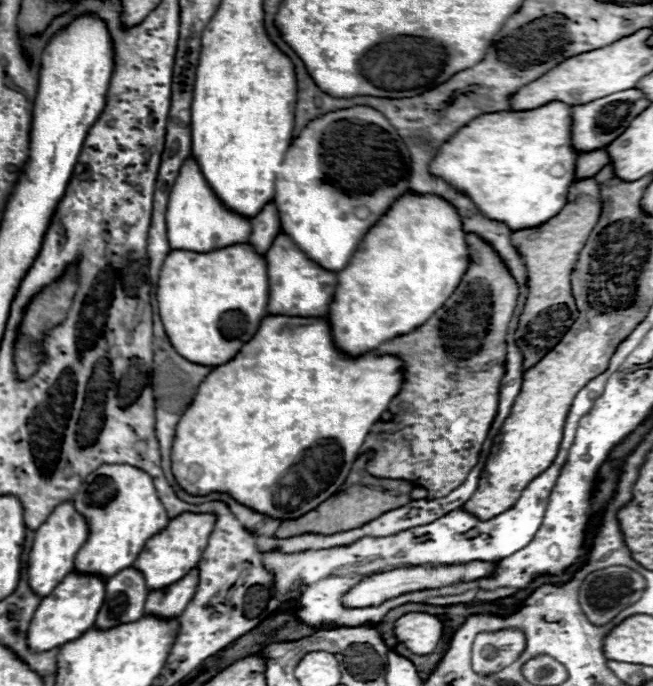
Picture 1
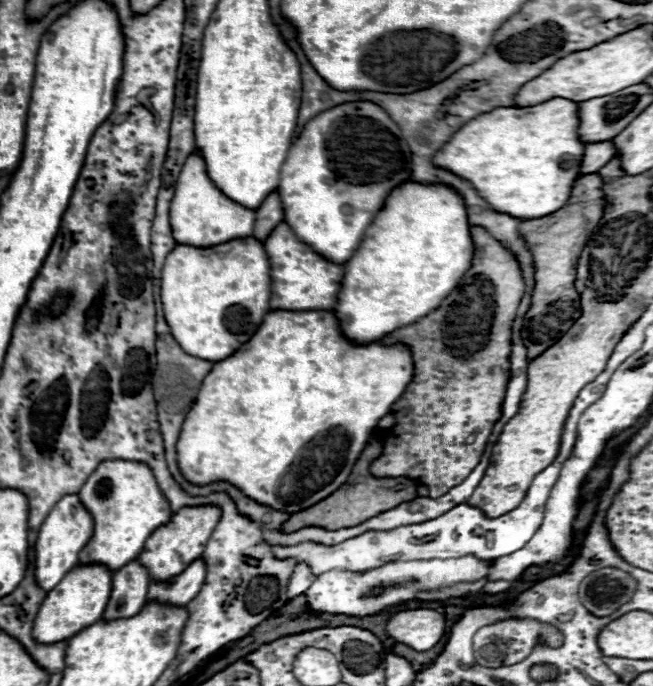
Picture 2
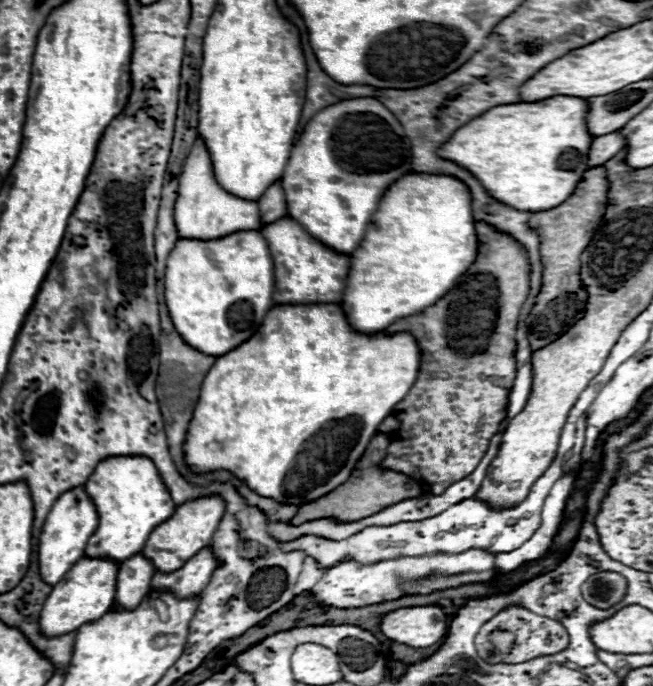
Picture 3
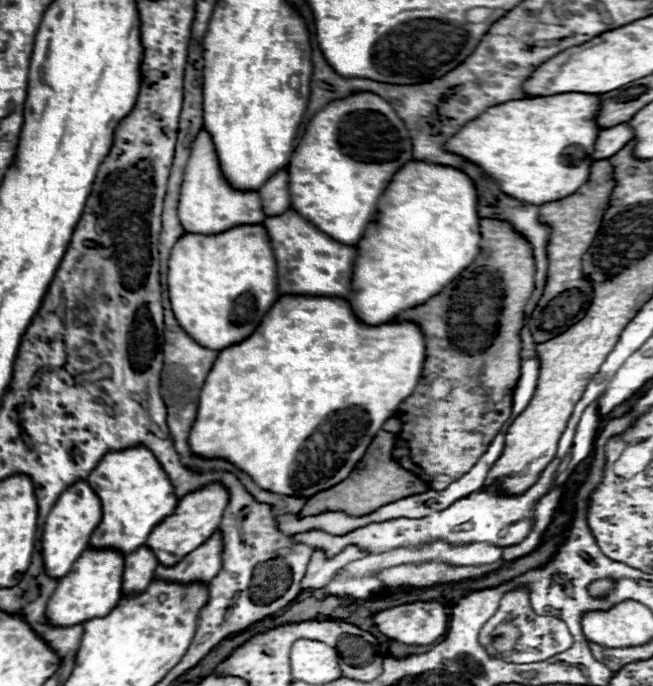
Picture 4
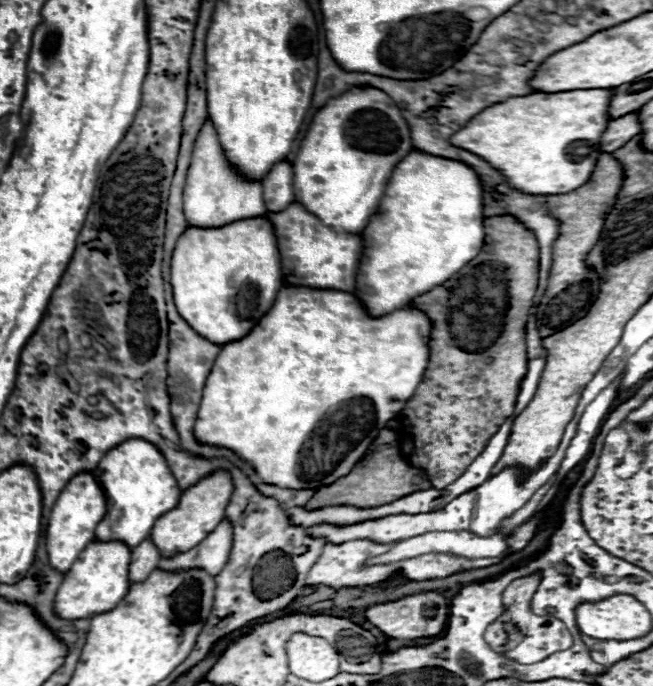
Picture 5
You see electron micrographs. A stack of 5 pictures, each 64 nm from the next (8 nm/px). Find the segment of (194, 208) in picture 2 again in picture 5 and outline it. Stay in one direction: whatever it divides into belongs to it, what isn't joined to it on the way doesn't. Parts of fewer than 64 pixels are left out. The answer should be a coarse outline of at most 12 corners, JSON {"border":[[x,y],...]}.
{"border":[[210,118],[184,190],[190,226],[266,214],[262,180],[228,162]]}

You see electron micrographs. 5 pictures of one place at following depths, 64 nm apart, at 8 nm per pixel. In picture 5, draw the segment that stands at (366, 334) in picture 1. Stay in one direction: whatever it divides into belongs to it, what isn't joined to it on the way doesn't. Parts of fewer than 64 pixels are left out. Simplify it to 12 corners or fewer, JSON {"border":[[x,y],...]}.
{"border":[[412,148],[362,232],[356,294],[408,306],[484,244],[482,182]]}

